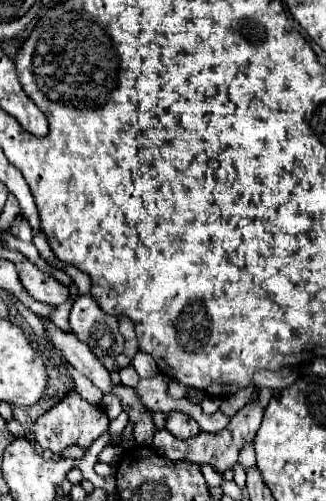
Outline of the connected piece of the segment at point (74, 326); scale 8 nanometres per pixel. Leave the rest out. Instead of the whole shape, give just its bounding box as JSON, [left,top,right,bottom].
[70,295,124,357]

